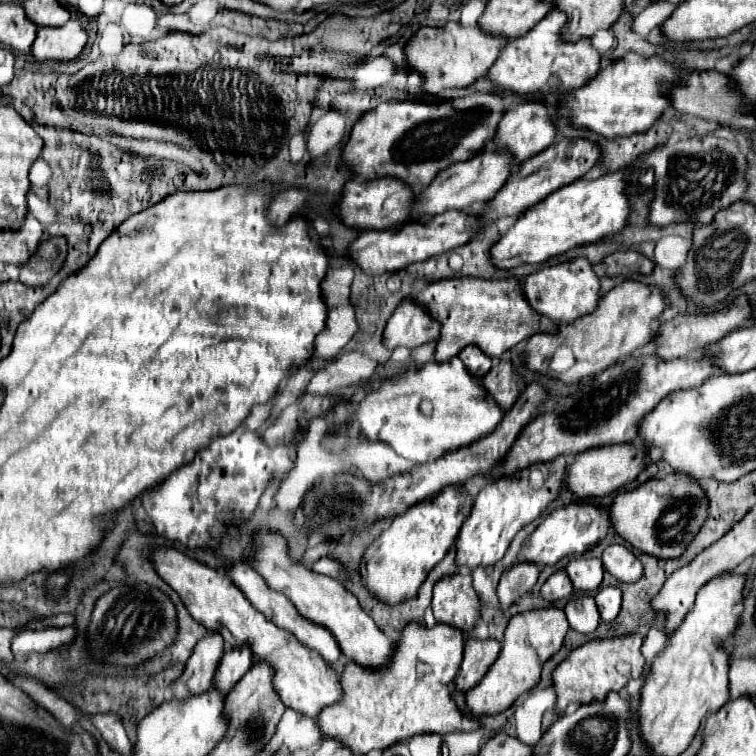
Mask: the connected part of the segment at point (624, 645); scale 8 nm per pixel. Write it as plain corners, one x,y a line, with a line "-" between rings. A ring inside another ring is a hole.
632,633
616,639
590,641
574,649
566,661
562,661
554,671
554,689
558,693
558,711
564,713
570,705
584,705
594,701
604,701
610,691
620,691
626,687
630,677
638,677
644,671
644,655
640,651
644,637

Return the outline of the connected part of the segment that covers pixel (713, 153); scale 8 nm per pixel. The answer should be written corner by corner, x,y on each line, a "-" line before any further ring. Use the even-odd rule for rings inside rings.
696,135
676,145
662,145
646,159
646,167
654,169
654,201
650,203
650,219
656,225
670,225
672,221
694,221
704,227
712,217
738,201
746,191
744,173
746,159
734,141
724,141
714,135

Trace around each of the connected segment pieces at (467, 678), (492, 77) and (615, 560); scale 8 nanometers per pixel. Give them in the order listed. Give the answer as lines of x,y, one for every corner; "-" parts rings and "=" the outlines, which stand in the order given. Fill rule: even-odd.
468,637
464,647
464,661
458,671
456,689
470,691
476,685
476,681
480,681
490,669
490,665
498,659
498,653
500,653
500,643
496,639
480,641
480,639
=
552,9
534,29
530,29
524,37
516,39
516,41
508,41
504,45
504,49
500,51
496,63
490,67
488,71
488,81
498,89
498,91
510,91
514,95
520,97
536,97
536,95
548,95
552,91
556,93
566,93
568,89
578,89
582,85
586,85
592,77
596,77
598,69
600,69
600,53
590,45
590,39
580,39
576,43
566,43
560,37
560,29
564,27
566,17
564,13
=
610,545
602,553
602,567
618,583
636,583
642,577
642,563
624,545

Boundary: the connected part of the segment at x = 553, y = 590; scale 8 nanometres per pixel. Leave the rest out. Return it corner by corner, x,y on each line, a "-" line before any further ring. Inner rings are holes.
556,571
540,589
540,595
548,601
548,603
554,603
554,601
560,601
560,599
566,599
572,595
572,581
568,581
568,575
564,571

